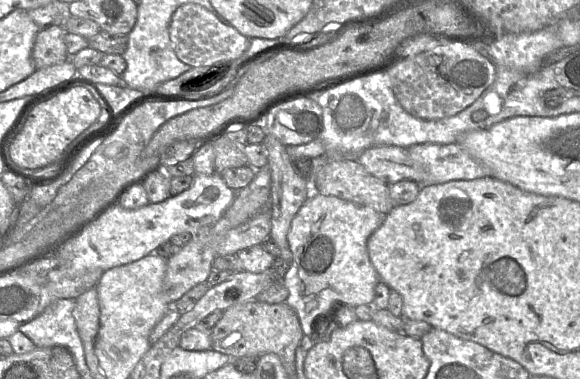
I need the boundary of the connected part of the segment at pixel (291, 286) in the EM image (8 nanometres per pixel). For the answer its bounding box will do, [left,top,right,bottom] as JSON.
[282,188,384,336]

